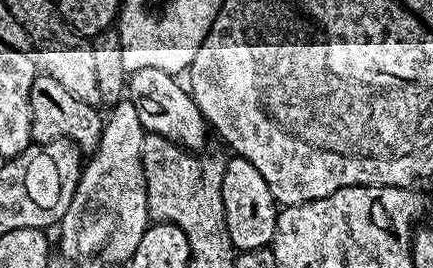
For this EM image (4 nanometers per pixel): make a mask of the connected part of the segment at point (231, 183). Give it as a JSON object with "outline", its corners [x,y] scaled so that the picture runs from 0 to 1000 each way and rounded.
{"outline":[[[552,582],[524,593],[513,657],[513,761],[527,877],[547,937],[626,922],[642,757],[633,746],[614,672],[605,672],[605,642],[596,642],[596,627],[577,612],[577,597]]]}

